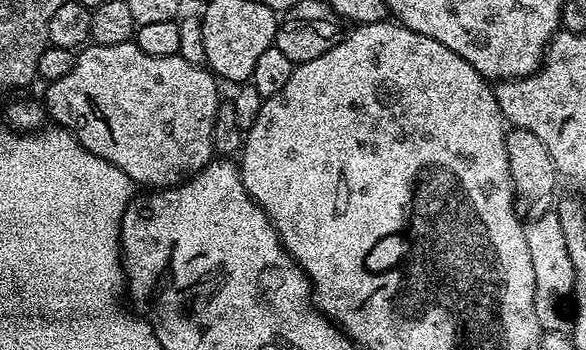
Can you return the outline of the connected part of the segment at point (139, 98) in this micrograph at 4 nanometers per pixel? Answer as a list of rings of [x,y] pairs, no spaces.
[[[133,41],[120,43],[119,45],[93,43],[80,48],[76,52],[71,73],[67,73],[64,77],[59,77],[59,81],[50,83],[44,88],[46,91],[45,99],[43,98],[43,107],[47,112],[48,118],[50,115],[53,118],[50,120],[56,126],[72,131],[87,150],[99,157],[103,157],[103,161],[113,163],[119,169],[123,169],[123,173],[127,173],[127,177],[133,180],[134,184],[141,186],[142,183],[145,189],[164,189],[166,187],[180,187],[181,184],[200,173],[214,158],[213,130],[215,129],[217,108],[223,102],[222,96],[217,96],[217,86],[219,86],[219,80],[209,70],[208,66],[187,61],[182,54],[172,55],[171,57],[151,57],[147,53],[143,53],[143,49],[139,49],[136,42]]]

